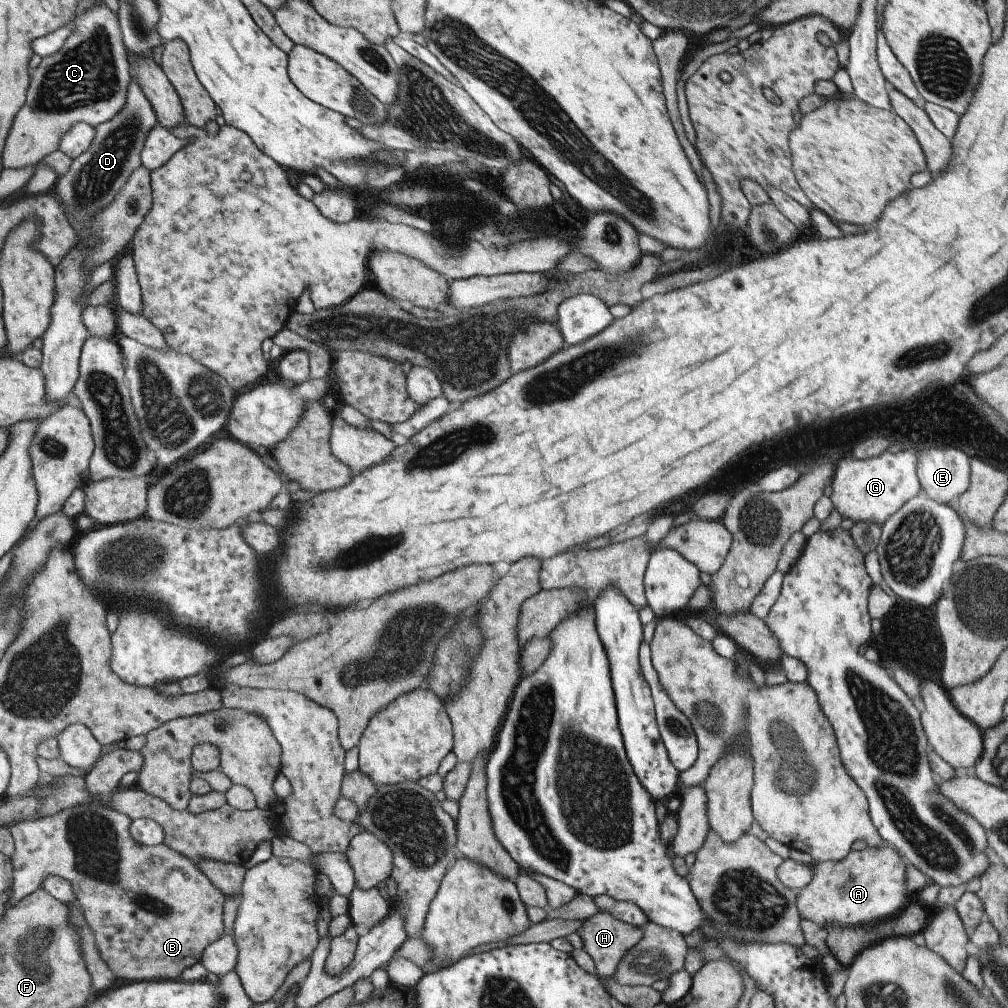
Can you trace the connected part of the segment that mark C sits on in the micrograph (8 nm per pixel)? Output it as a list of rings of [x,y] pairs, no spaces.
[[[91,3],[90,7],[83,9],[75,18],[74,25],[70,30],[70,33],[65,37],[61,48],[50,54],[44,56],[39,64],[32,69],[30,73],[30,81],[25,91],[24,103],[21,108],[15,113],[13,117],[10,129],[8,130],[6,139],[4,140],[4,148],[1,153],[2,156],[2,168],[3,169],[23,169],[25,167],[31,167],[33,164],[41,161],[43,157],[50,155],[53,151],[58,150],[60,138],[72,127],[74,123],[87,123],[89,126],[107,122],[122,106],[126,97],[126,86],[130,79],[128,71],[127,54],[122,43],[122,36],[118,25],[116,15],[105,5],[105,3]]]

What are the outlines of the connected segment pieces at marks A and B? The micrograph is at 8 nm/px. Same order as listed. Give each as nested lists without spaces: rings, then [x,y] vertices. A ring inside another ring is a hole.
[[[889,845],[872,849],[865,847],[861,851],[849,851],[847,856],[840,861],[819,861],[811,866],[811,880],[797,892],[796,909],[801,918],[811,920],[819,928],[827,925],[839,925],[842,927],[854,927],[874,923],[875,921],[888,919],[896,915],[907,904],[904,885],[904,862],[896,851]]]
[[[113,750],[97,759],[84,776],[85,786],[90,793],[89,802],[60,810],[48,817],[13,823],[8,828],[14,849],[9,856],[12,892],[6,908],[39,889],[44,876],[60,876],[75,890],[80,912],[92,930],[96,949],[115,978],[134,981],[175,980],[185,968],[199,962],[203,949],[223,934],[222,908],[225,896],[192,860],[186,859],[186,856],[165,843],[145,846],[135,842],[128,829],[132,820],[105,804],[119,788],[121,777],[127,773],[138,774],[142,764],[140,751]]]

